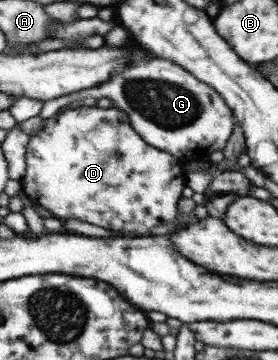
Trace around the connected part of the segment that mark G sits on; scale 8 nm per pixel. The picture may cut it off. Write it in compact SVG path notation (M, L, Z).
M140 48L132 49L132 55L128 55L126 69L114 75L110 81L45 101L36 117L44 121L72 101L86 97L112 99L114 107L122 111L123 116L129 120L145 143L171 153L183 161L208 160L214 152L226 148L234 132L233 111L214 88L188 73L180 65L152 57Z

